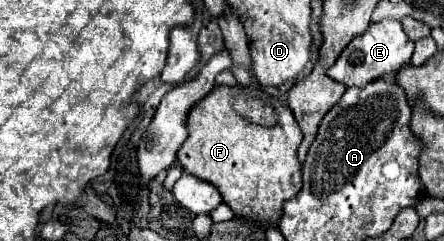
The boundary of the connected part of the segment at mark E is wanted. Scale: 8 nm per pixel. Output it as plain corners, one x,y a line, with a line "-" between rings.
386,18
380,22
372,22
364,34
354,36
326,74
336,82
342,82
344,86
362,88
372,80
396,74
402,66
410,62
412,52
414,52
414,42
406,36
406,32
402,30
402,24
398,20

